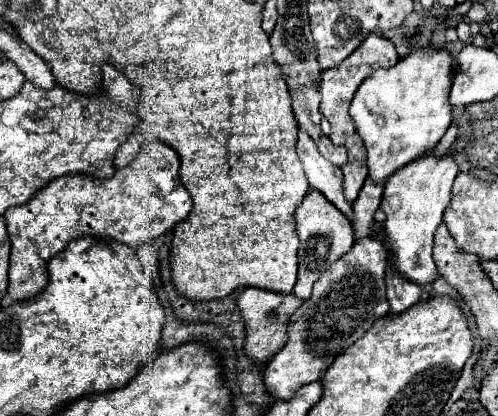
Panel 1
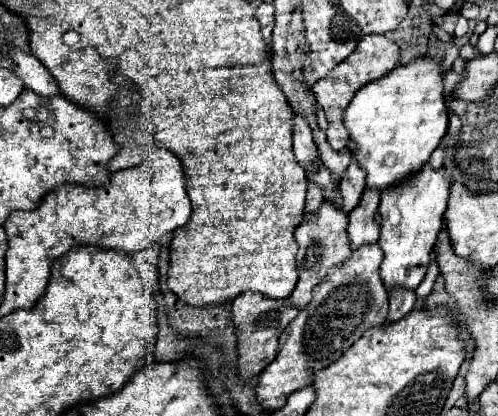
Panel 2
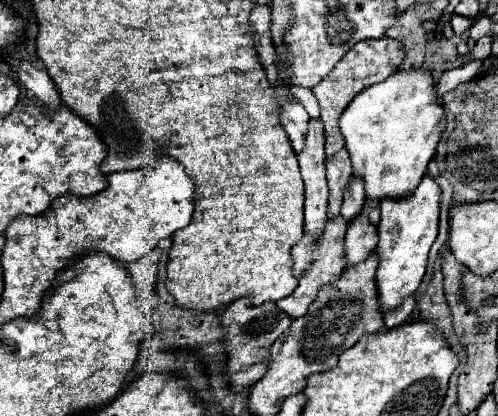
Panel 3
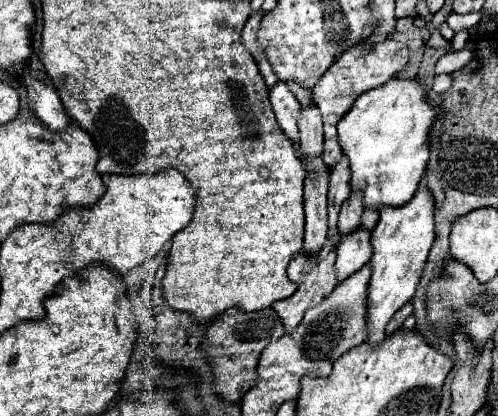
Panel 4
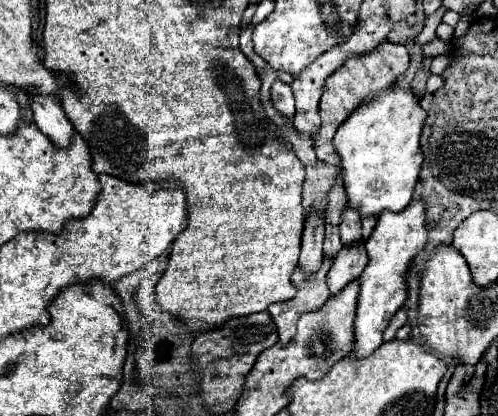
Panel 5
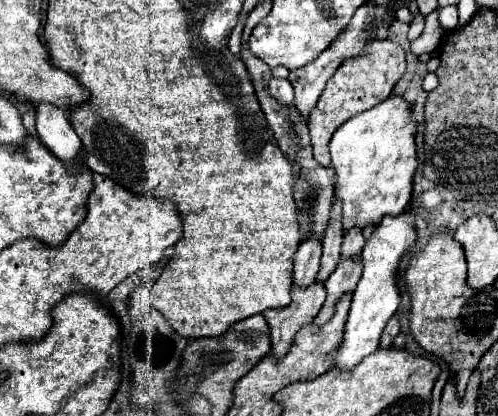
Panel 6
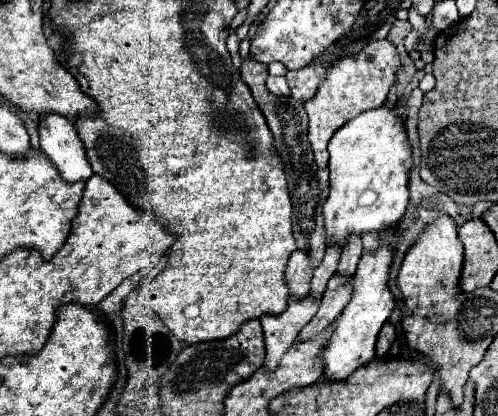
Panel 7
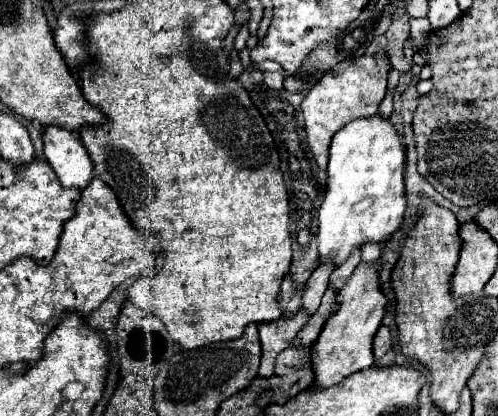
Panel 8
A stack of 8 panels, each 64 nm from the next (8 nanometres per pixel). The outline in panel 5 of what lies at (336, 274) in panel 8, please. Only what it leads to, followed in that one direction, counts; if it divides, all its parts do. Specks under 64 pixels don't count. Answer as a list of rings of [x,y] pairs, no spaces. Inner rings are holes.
[[[346,208],[346,212],[342,214],[342,224],[340,224],[340,238],[342,238],[342,246],[354,246],[362,240],[362,232],[360,232],[360,214],[356,210]]]

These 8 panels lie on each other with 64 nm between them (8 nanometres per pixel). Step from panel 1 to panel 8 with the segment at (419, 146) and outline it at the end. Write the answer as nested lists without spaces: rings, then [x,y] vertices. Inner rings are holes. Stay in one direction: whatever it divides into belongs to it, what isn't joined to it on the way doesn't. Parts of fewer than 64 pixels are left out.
[[[360,118],[344,126],[330,144],[326,198],[318,212],[318,266],[342,266],[346,258],[368,242],[388,240],[402,224],[406,154],[390,120]]]

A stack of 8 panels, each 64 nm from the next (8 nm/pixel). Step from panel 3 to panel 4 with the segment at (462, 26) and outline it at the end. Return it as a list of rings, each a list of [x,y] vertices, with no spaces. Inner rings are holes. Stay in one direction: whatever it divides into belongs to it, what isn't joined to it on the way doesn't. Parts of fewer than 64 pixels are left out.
[[[450,12],[448,18],[446,18],[446,24],[456,32],[456,30],[462,30],[462,28],[472,28],[480,20],[482,20],[480,12],[476,12],[476,14],[454,14],[454,12]]]

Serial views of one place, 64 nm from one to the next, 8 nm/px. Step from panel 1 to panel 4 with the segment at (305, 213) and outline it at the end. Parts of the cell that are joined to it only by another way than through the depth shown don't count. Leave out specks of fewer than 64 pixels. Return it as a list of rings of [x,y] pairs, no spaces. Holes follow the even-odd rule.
[[[326,242],[326,244],[322,246],[320,254],[318,254],[314,260],[312,260],[312,258],[308,260],[308,258],[304,256],[304,252],[300,250],[300,254],[290,262],[290,266],[288,266],[288,278],[298,284],[298,290],[296,290],[296,294],[294,294],[292,298],[286,298],[286,300],[280,300],[280,302],[272,304],[274,312],[280,316],[280,320],[282,320],[282,324],[284,324],[284,332],[294,332],[294,328],[300,324],[304,312],[306,312],[308,308],[320,304],[320,302],[336,288],[336,274],[334,274],[336,250],[334,250],[334,248],[336,248],[336,246],[334,246],[332,242]]]

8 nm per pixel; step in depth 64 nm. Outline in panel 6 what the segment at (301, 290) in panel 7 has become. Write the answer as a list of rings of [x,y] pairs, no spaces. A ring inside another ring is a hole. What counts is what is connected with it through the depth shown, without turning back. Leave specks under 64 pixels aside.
[[[308,236],[294,254],[294,272],[292,280],[300,288],[308,288],[314,282],[314,276],[320,268],[322,244],[316,236]]]

